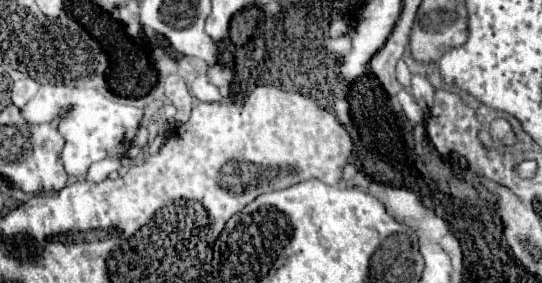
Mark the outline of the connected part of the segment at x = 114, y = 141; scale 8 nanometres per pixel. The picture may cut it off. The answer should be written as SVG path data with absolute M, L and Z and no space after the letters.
M42 85L40 91L26 103L22 113L28 123L48 123L58 117L62 109L68 109L68 115L58 123L58 131L66 140L61 160L67 174L78 179L82 179L88 167L96 161L124 157L144 115L138 107L110 101L98 89L78 89L70 85Z

